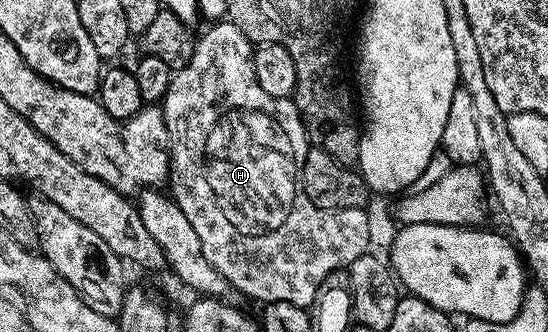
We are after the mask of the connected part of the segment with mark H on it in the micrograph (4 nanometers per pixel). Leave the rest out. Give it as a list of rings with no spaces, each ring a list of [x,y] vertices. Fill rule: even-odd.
[[[216,20],[209,26],[212,27],[204,35],[199,35],[189,63],[173,73],[166,96],[160,103],[169,142],[170,196],[197,233],[206,260],[210,260],[210,264],[228,281],[233,291],[241,290],[246,297],[257,298],[260,304],[285,302],[311,307],[326,276],[336,270],[344,270],[369,253],[368,241],[372,238],[372,226],[368,223],[369,211],[364,208],[320,210],[310,222],[312,230],[306,230],[306,236],[298,234],[298,244],[284,244],[290,234],[282,236],[280,232],[268,236],[246,234],[246,218],[250,218],[250,212],[260,208],[260,198],[256,200],[254,196],[262,196],[262,188],[266,188],[268,180],[272,184],[272,166],[278,160],[276,154],[288,152],[280,156],[304,158],[308,155],[310,143],[295,101],[292,98],[275,98],[262,92],[258,76],[254,76],[254,46],[247,36],[227,20]]]

